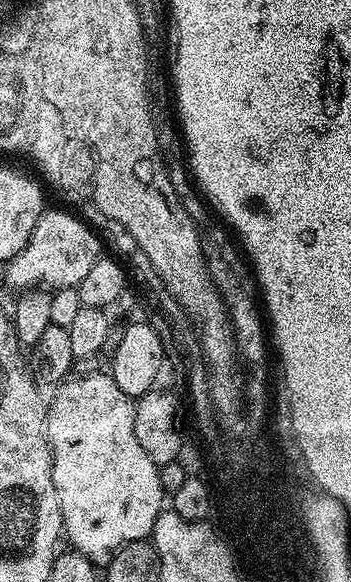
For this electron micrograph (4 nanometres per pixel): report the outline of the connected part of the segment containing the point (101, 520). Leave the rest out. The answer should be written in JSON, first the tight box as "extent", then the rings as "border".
{"extent":[45,372,163,564],"border":[[[100,372],[98,374],[83,375],[81,377],[70,377],[57,392],[58,394],[54,396],[53,402],[51,398],[45,411],[45,431],[47,432],[47,440],[49,441],[51,456],[53,457],[53,483],[55,484],[55,492],[59,500],[59,508],[61,509],[63,534],[67,542],[69,538],[68,545],[72,549],[79,551],[83,557],[88,558],[94,564],[105,564],[108,563],[109,559],[122,546],[127,545],[129,542],[140,542],[148,539],[152,535],[155,520],[163,509],[163,503],[161,503],[163,491],[159,484],[159,476],[157,475],[159,468],[149,459],[147,452],[143,452],[143,447],[139,445],[139,440],[135,440],[134,399],[128,398],[119,388],[119,384],[115,384],[112,373]]]}

